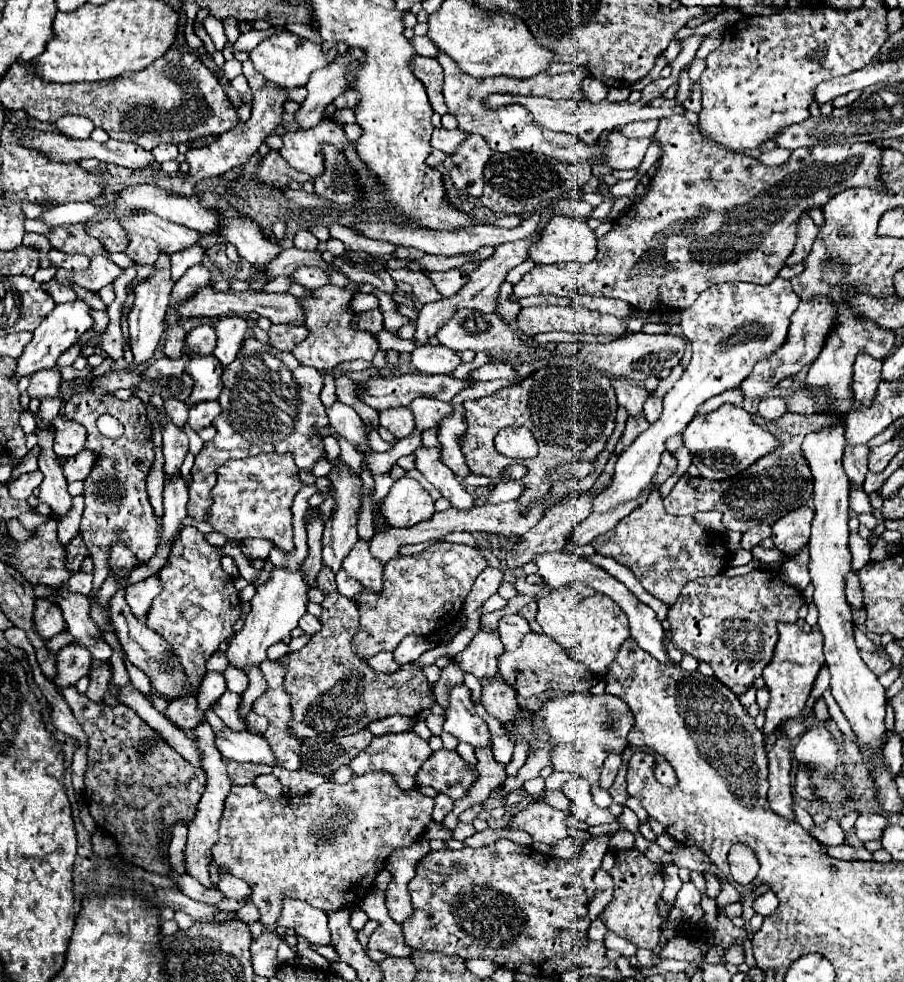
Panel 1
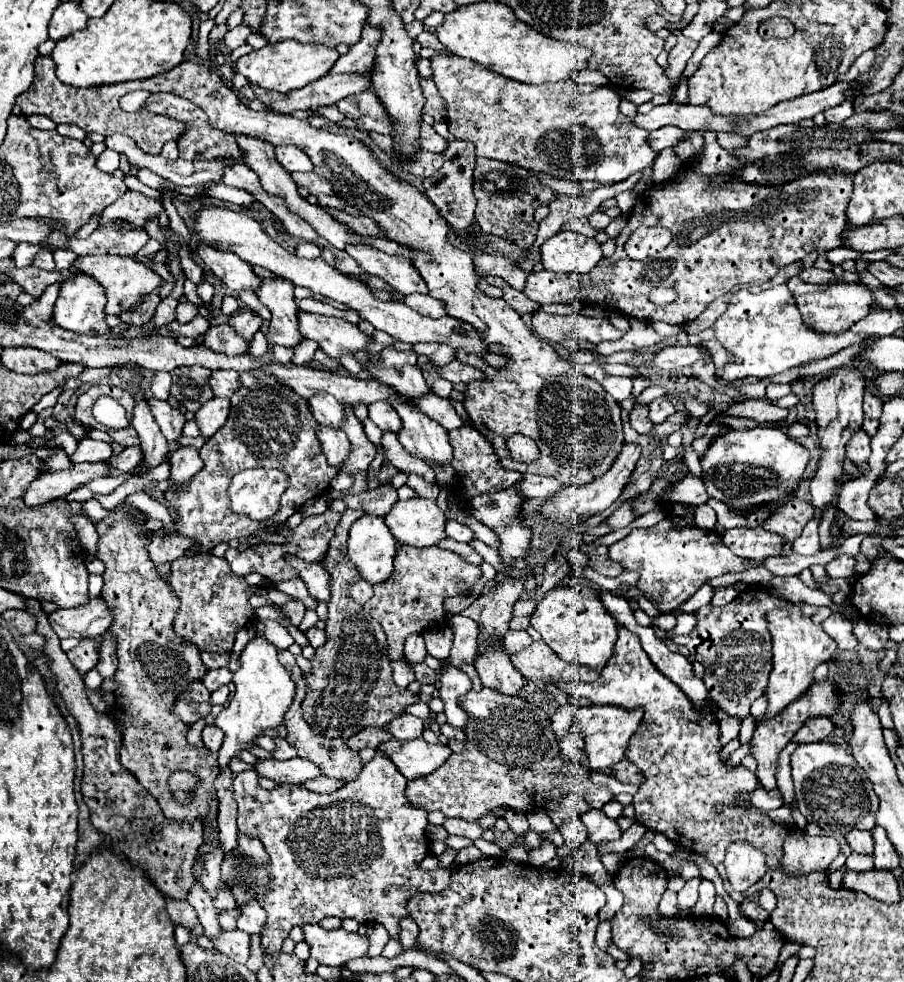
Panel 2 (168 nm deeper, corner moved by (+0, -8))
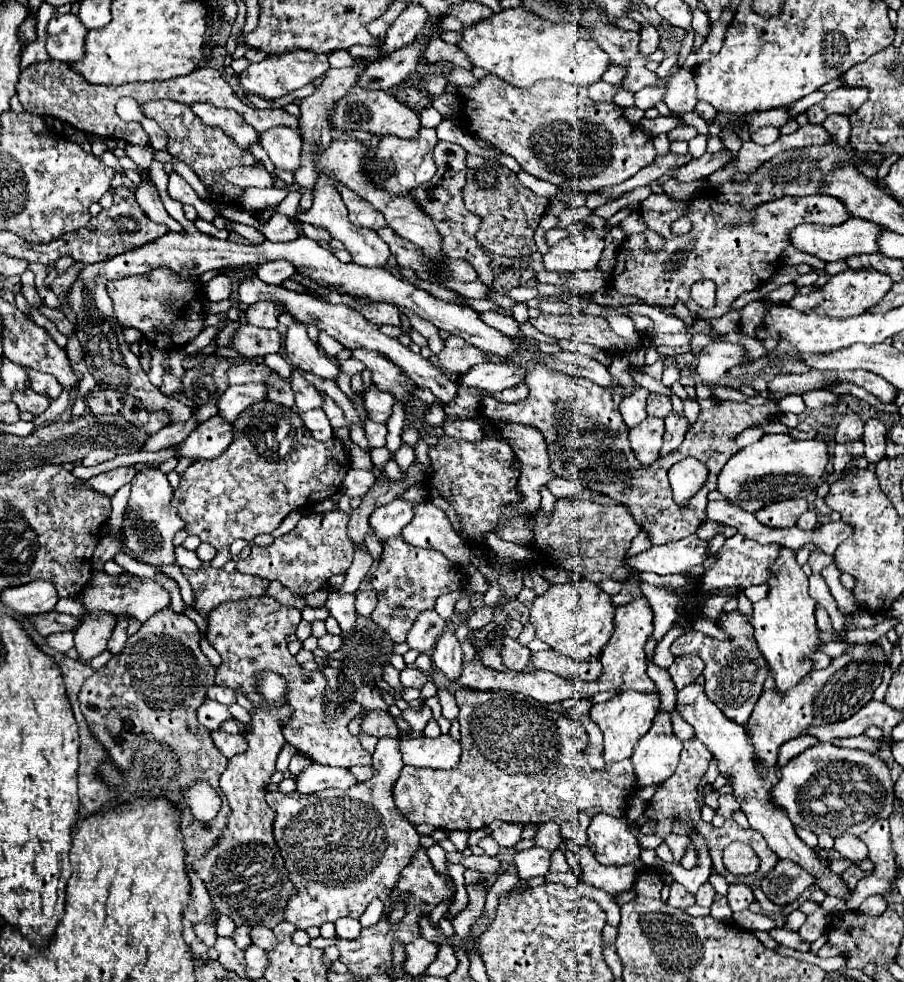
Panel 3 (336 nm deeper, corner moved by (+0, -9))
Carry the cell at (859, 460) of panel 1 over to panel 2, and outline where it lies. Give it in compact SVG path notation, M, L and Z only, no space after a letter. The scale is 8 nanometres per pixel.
M859 430L851 436L851 442L847 442L845 446L845 452L847 452L847 458L853 462L853 464L863 464L869 460L871 456L871 448L869 448L869 436Z

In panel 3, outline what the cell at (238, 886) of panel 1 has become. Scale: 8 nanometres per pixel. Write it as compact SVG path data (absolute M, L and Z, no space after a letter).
M255 925L255 927L251 927L249 935L251 935L253 943L259 945L261 949L265 949L265 951L269 951L271 947L275 947L275 935L273 935L273 931L267 929L267 927L263 927L263 925Z

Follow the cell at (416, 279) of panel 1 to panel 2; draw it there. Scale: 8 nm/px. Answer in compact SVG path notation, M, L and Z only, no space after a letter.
M347 246L345 252L355 258L363 270L383 278L397 292L405 296L413 292L427 294L427 284L423 282L423 278L419 278L419 272L409 258L389 256L381 250L375 250L373 246Z

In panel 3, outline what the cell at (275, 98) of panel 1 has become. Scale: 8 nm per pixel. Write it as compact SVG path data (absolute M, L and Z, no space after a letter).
M415 41L383 59L371 61L365 71L357 79L357 87L361 89L391 89L401 83L411 71L415 71L415 63L421 57L421 45Z

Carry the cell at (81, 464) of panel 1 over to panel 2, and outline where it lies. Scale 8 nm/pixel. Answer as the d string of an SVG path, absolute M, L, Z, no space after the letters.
M133 446L133 448L125 448L125 452L121 456L111 456L107 462L111 464L111 476L121 476L129 470L133 470L141 460L141 448Z

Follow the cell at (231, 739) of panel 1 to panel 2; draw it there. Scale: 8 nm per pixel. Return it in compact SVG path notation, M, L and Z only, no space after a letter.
M293 758L293 760L259 760L255 764L259 776L267 776L277 784L295 784L301 786L307 780L323 776L321 768L309 760Z

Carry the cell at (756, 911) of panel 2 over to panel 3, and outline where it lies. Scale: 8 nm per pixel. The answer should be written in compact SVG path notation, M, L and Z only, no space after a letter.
M733 883L729 885L727 901L733 911L745 911L755 901L755 897L753 897L753 891L748 885Z

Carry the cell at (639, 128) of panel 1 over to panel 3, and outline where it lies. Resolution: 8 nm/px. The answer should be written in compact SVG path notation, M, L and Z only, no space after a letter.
M683 125L683 127L675 127L673 131L669 131L669 133L667 133L669 141L691 141L695 135L697 135L695 127L689 127L689 125Z

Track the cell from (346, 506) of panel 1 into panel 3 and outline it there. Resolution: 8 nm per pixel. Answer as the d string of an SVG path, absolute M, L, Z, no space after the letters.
M305 411L305 413L301 413L301 419L317 441L333 439L333 427L331 427L325 411Z

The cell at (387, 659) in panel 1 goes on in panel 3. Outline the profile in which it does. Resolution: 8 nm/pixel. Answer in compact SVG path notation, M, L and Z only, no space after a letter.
M405 667L405 669L401 671L401 685L403 685L403 687L421 689L425 681L427 681L427 675L421 673L417 667Z

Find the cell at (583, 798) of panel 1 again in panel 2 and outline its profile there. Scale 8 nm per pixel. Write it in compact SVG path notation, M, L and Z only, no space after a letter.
M589 810L581 818L583 818L583 824L587 826L587 834L593 844L613 842L613 840L621 838L619 824L611 818L607 818L603 810Z

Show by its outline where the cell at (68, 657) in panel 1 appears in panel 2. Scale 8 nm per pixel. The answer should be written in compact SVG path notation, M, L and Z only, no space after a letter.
M85 638L85 640L81 640L81 644L77 646L77 648L73 648L73 650L69 650L67 652L67 656L69 656L69 660L71 660L71 664L81 672L81 674L87 674L95 664L97 664L97 660L99 660L99 654L97 654L97 642L95 642L95 638Z

